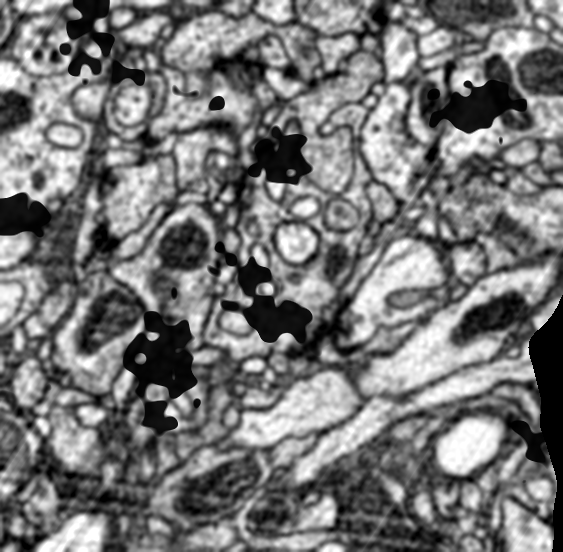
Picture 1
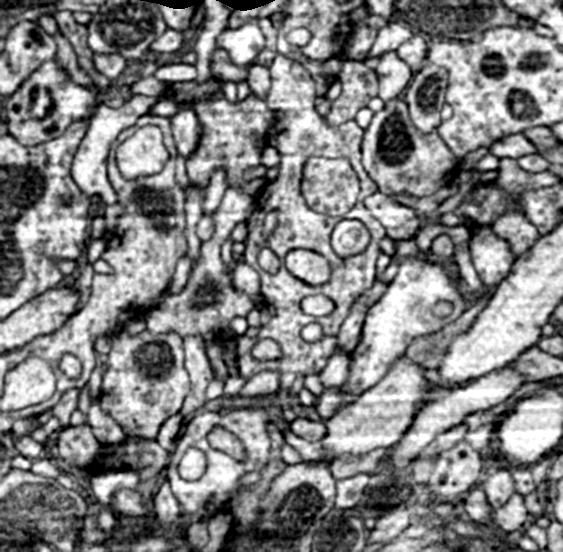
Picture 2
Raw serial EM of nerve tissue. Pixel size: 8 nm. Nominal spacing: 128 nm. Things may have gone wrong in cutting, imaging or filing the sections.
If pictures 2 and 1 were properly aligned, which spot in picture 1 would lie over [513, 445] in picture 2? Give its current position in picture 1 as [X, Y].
[462, 448]

